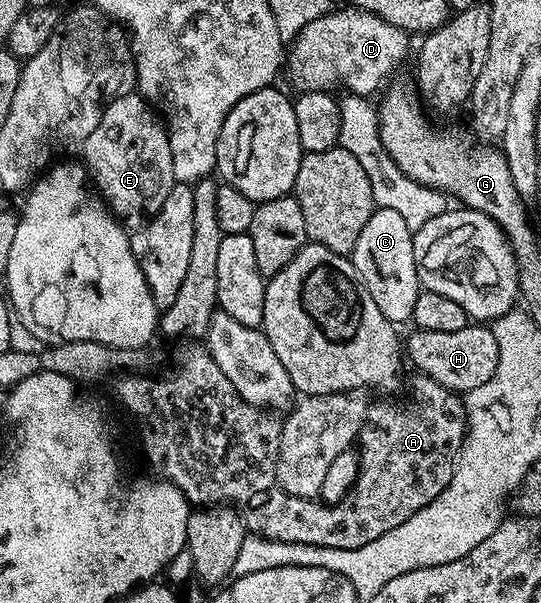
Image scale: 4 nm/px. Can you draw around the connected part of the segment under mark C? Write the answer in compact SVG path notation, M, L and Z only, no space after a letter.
M375 207L364 230L360 230L360 238L356 238L352 259L354 269L358 271L358 277L364 282L368 294L372 294L372 302L376 302L376 306L380 306L380 314L384 314L384 318L388 318L390 323L395 326L402 326L405 320L407 323L413 317L416 298L420 291L416 258L414 257L414 234L408 226L408 222L404 222L404 218L400 218L400 214L396 214L396 210Z

